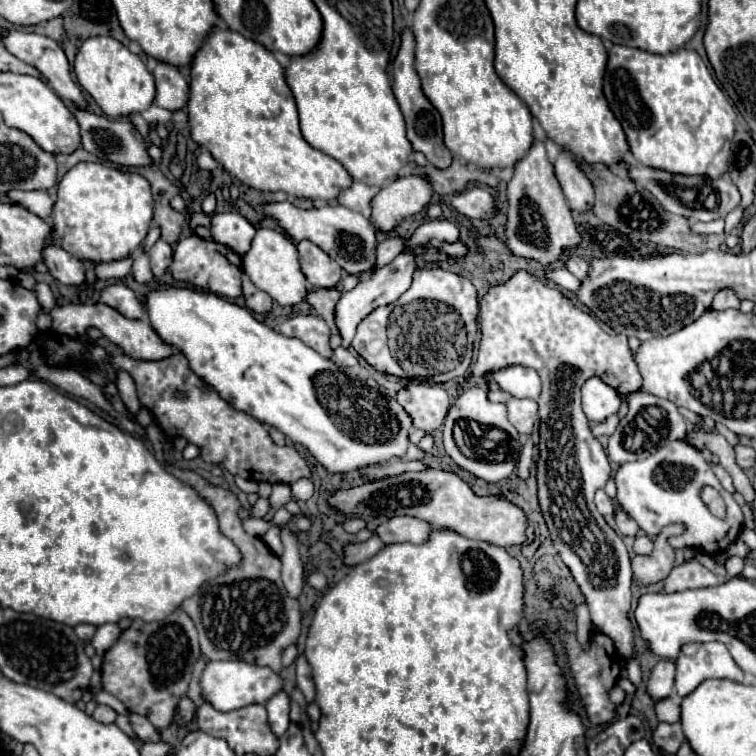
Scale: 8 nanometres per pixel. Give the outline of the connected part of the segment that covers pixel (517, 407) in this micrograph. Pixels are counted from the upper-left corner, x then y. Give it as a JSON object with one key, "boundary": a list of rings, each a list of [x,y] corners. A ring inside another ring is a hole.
{"boundary":[[[510,398],[508,400],[508,420],[520,434],[530,434],[534,430],[536,418],[538,418],[538,404],[534,400],[520,400]]]}

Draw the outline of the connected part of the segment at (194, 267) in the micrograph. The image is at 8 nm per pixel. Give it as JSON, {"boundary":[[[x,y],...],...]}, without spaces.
{"boundary":[[[188,236],[178,240],[174,248],[174,260],[170,264],[172,276],[182,282],[190,282],[202,290],[214,292],[222,298],[238,298],[242,294],[240,278],[242,278],[242,258],[232,252],[230,248],[214,242],[214,240],[202,240],[198,236]]]}

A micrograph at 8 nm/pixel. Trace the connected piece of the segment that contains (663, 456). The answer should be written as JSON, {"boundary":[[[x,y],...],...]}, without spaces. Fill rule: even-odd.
{"boundary":[[[686,440],[664,444],[662,448],[658,448],[658,452],[650,454],[646,460],[622,464],[614,474],[614,482],[618,488],[620,508],[626,510],[650,538],[654,538],[668,524],[684,526],[684,532],[680,536],[670,538],[672,548],[694,548],[710,556],[716,556],[724,552],[742,530],[744,518],[734,496],[720,486],[702,452],[688,444]],[[704,486],[712,486],[722,494],[730,510],[730,520],[718,520],[708,510],[708,506],[702,502]]]}

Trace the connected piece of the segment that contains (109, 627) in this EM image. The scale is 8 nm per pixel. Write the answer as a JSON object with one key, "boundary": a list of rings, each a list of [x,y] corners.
{"boundary":[[[102,624],[92,638],[92,646],[94,646],[96,654],[104,656],[104,652],[110,648],[110,644],[114,644],[114,640],[120,636],[120,632],[122,630],[118,628],[118,624]]]}

